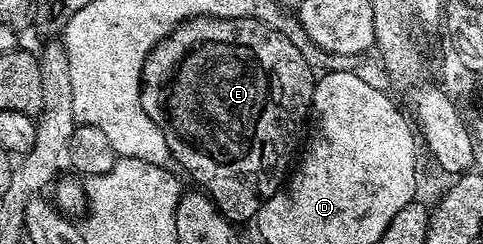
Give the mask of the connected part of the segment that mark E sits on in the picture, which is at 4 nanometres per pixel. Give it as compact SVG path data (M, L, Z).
M190 18L189 21L176 26L147 56L141 69L141 103L143 112L147 112L159 132L163 132L167 148L173 154L173 162L181 165L201 185L198 187L209 195L209 199L230 222L240 224L248 218L249 221L256 219L262 204L271 196L275 196L290 177L289 165L293 162L293 153L301 142L305 121L308 118L310 121L311 118L314 85L314 70L307 64L307 60L303 60L303 56L299 56L299 48L295 48L295 44L291 44L291 40L287 40L287 36L283 36L279 31L267 28L253 18Z

